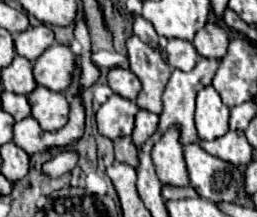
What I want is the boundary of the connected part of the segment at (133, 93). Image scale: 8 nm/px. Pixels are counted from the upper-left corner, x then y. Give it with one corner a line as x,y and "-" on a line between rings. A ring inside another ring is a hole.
112,68
108,72
108,86
116,94
120,94
128,100
136,100
138,90
142,90
142,84
138,82
138,76
132,74
130,70
124,70
124,68

